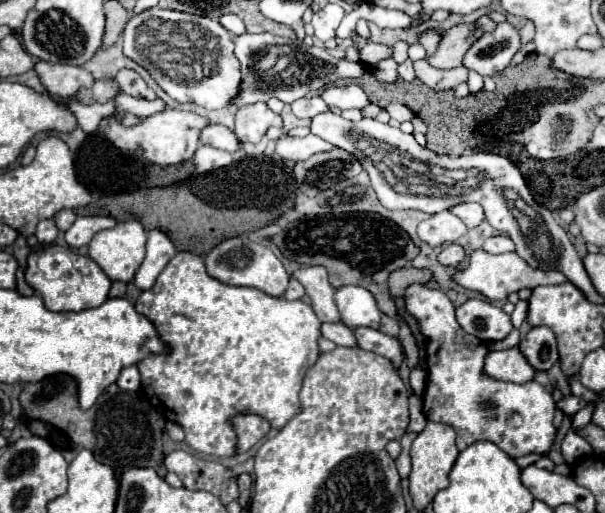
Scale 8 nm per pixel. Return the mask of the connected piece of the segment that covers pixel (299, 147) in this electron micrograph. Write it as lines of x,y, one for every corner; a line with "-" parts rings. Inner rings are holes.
285,136
279,140
277,148
275,148
275,154
285,158
285,160
307,160
309,156
317,154
317,152
327,152
327,150
333,150
335,146
331,146
327,140
319,138
319,136
305,136
305,138
293,138
293,136

